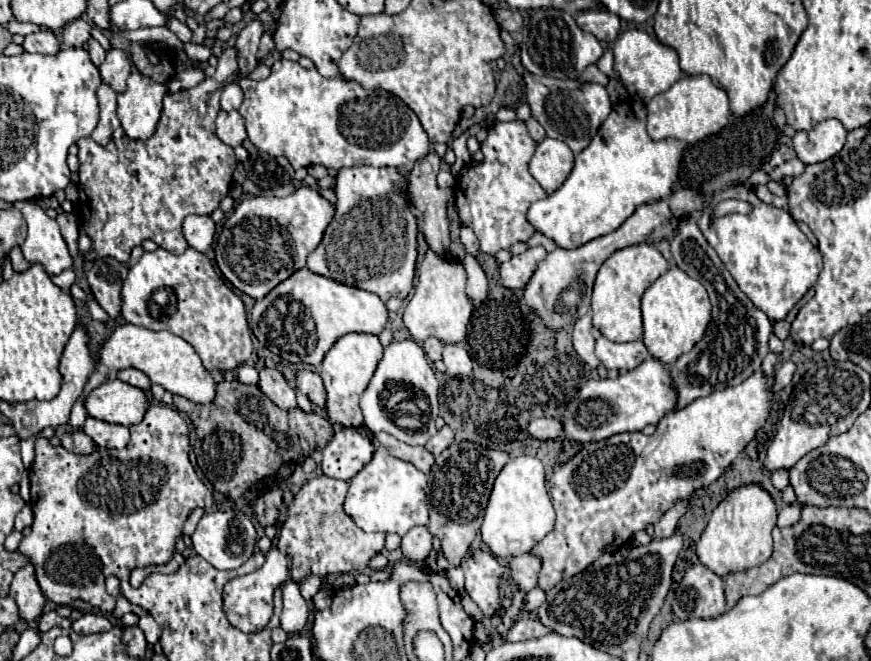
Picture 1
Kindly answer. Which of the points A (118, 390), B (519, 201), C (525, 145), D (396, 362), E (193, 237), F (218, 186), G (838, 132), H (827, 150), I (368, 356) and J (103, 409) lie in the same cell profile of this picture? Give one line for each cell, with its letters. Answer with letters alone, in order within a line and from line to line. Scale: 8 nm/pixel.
A J
B C
D
E
F
G H
I

